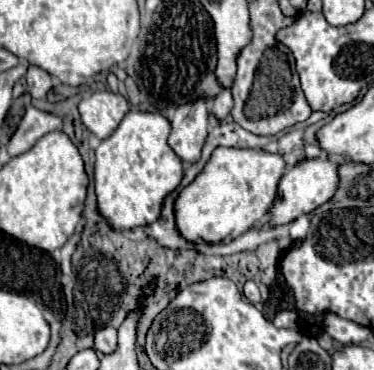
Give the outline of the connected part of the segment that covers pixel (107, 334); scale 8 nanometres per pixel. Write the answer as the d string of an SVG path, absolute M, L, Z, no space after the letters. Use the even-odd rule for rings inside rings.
M103 327L95 331L95 349L101 353L111 353L117 347L117 331L113 327Z

